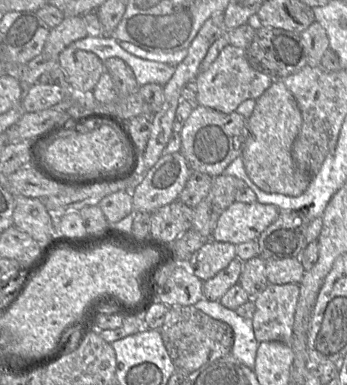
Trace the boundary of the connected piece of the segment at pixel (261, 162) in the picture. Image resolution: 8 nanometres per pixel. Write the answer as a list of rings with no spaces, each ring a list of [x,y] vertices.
[[[273,80],[270,87],[256,99],[248,120],[248,138],[242,159],[251,181],[266,193],[299,196],[308,188],[312,176],[300,170],[292,158],[292,145],[301,125],[301,111],[292,95],[281,80]]]

